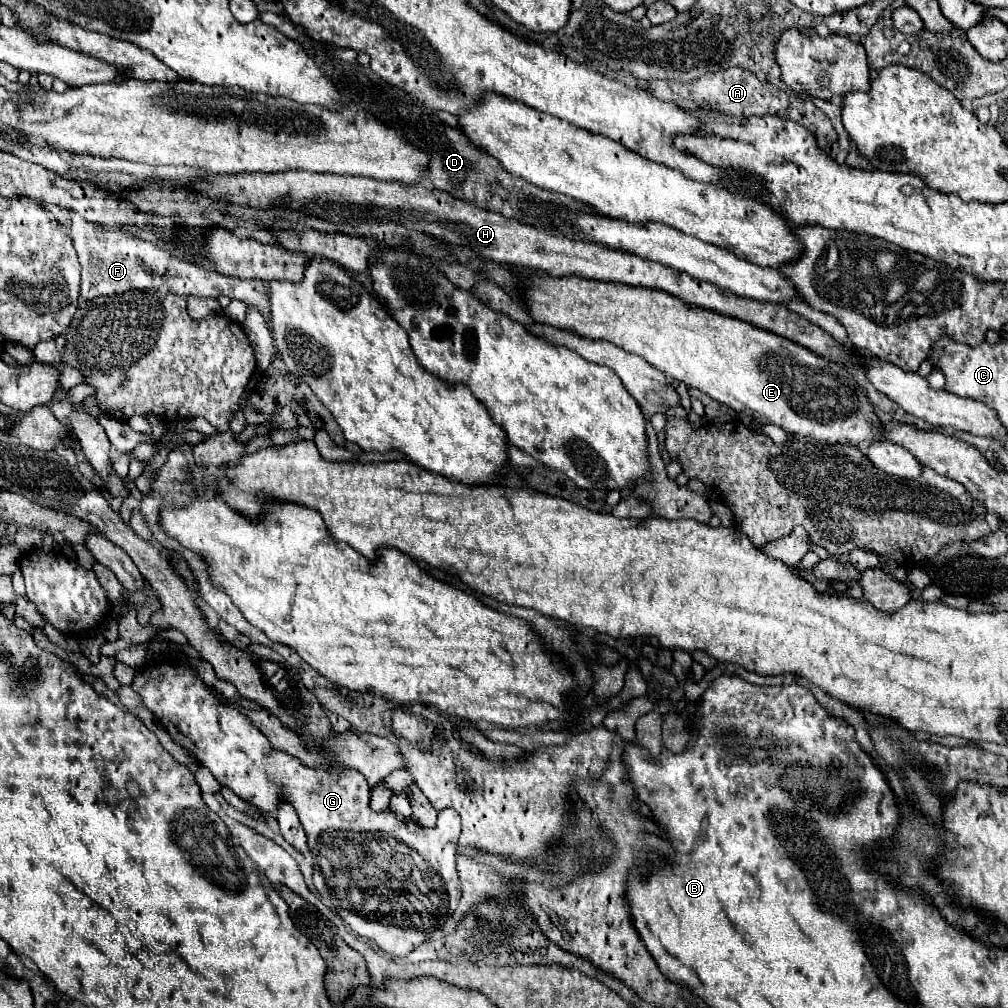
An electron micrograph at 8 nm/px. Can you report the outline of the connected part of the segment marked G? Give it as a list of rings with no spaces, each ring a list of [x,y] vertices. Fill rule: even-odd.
[[[161,662],[137,668],[133,682],[129,684],[141,698],[141,706],[153,712],[153,716],[161,722],[161,726],[169,732],[173,742],[189,750],[211,774],[217,778],[221,786],[231,788],[239,798],[249,800],[257,808],[273,814],[277,808],[277,798],[285,798],[291,802],[299,814],[301,826],[307,834],[309,852],[313,858],[313,884],[319,890],[321,898],[337,908],[339,916],[357,936],[365,936],[377,942],[385,952],[393,956],[407,956],[421,942],[429,940],[433,930],[439,926],[443,918],[447,918],[459,904],[461,886],[457,878],[457,838],[461,832],[459,814],[447,808],[439,812],[435,828],[423,828],[411,820],[397,818],[391,810],[373,812],[369,808],[371,788],[363,774],[357,770],[329,772],[329,770],[313,770],[303,766],[297,758],[291,758],[285,752],[271,748],[269,740],[257,730],[257,726],[237,708],[223,704],[221,692],[208,686],[187,666]]]

